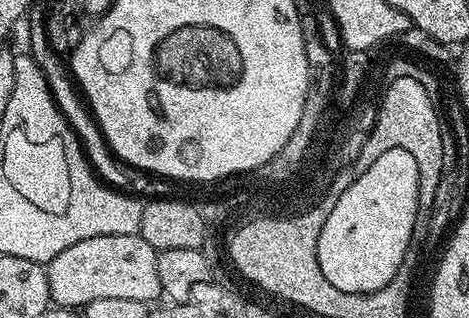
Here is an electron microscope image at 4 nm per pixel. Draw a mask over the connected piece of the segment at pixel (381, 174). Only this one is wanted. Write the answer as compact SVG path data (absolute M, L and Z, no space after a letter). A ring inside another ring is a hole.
M390 148L380 155L364 173L356 177L340 199L320 230L318 243L319 265L324 277L347 293L368 294L392 281L401 267L401 259L408 249L413 222L417 211L417 165L412 154L400 148Z

